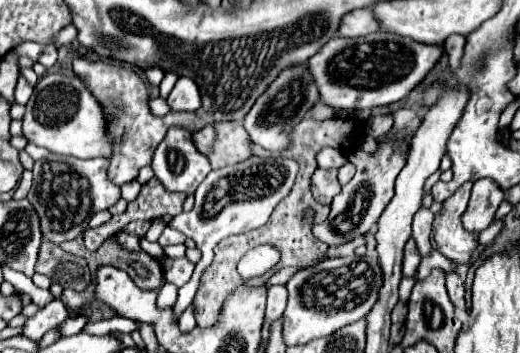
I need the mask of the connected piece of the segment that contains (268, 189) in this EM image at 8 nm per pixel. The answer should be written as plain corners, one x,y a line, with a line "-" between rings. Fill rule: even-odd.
251,156
251,158
247,158
235,166
211,170
209,176
199,184
199,188
195,192
193,210
181,212
169,222
169,226
177,228
187,238
191,238
202,253
191,279
178,289
178,297
174,306
177,321
183,311
192,303
200,284
201,275
212,263
215,246
227,236
243,234
243,232
261,228
269,220
275,206
291,192
291,188
295,184
297,170
299,170
299,164
291,158

